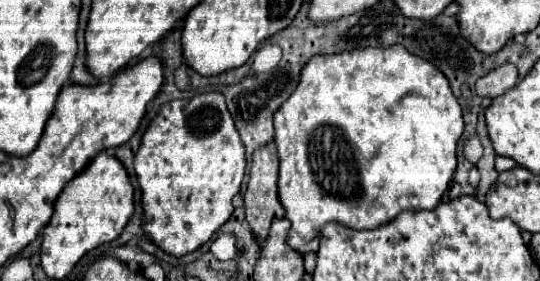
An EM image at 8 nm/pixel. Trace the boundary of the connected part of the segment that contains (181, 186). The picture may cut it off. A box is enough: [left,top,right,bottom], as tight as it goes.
[135,91,247,255]

